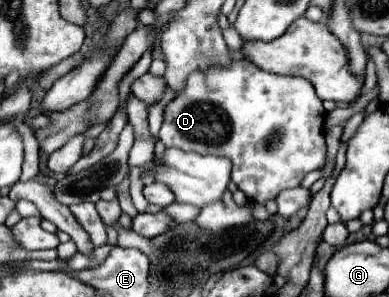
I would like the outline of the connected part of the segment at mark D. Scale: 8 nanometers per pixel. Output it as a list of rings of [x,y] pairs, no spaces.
[[[246,60],[232,61],[228,66],[212,66],[208,68],[208,72],[192,72],[186,80],[186,86],[184,90],[180,92],[180,96],[176,96],[174,100],[170,100],[164,108],[164,114],[162,114],[162,128],[158,132],[158,140],[168,148],[168,146],[174,146],[174,148],[180,148],[180,150],[186,150],[186,152],[196,152],[196,154],[212,154],[212,156],[226,156],[232,160],[232,182],[246,192],[248,200],[250,202],[258,202],[258,204],[264,204],[266,200],[274,200],[284,188],[294,188],[294,186],[300,186],[302,178],[316,170],[316,168],[322,168],[324,162],[326,162],[326,142],[324,142],[324,116],[326,116],[326,110],[322,106],[322,100],[318,98],[318,94],[314,92],[314,86],[300,78],[300,76],[280,76],[280,74],[272,74],[272,72],[264,72],[260,70],[258,66]]]

